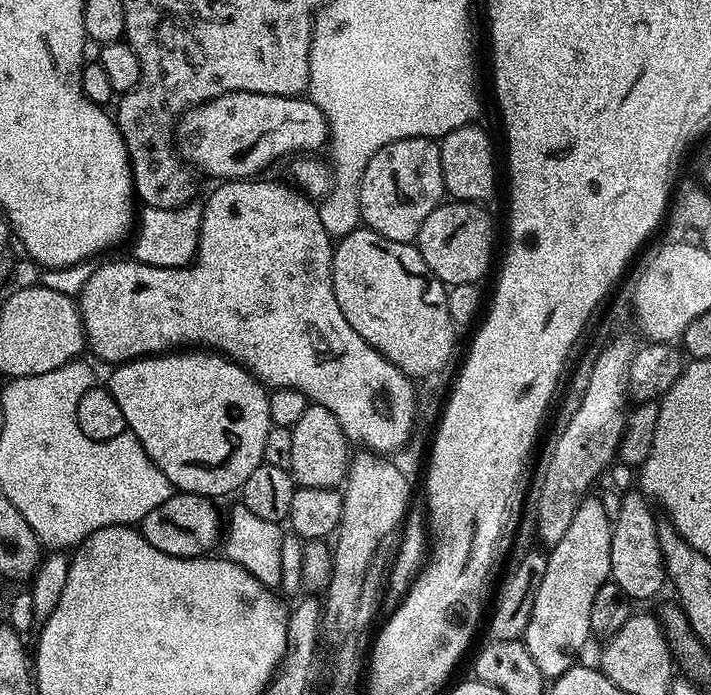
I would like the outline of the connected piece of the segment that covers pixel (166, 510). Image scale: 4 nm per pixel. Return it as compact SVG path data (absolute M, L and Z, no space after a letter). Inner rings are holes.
M173 491L162 506L154 506L154 510L140 521L140 533L150 546L154 546L154 550L162 550L162 554L203 556L211 553L222 536L222 516L220 520L220 512L212 504L215 503L209 497L199 496L196 492Z

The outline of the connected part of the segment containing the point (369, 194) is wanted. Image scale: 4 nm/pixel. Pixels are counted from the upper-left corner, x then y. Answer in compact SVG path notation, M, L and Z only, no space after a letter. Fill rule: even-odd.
M427 136L395 140L370 158L360 179L360 219L382 238L411 244L422 222L445 199L440 145Z

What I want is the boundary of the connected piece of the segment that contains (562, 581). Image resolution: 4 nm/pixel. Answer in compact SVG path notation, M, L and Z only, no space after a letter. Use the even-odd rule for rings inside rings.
M586 498L578 506L562 542L551 545L547 553L546 574L538 594L534 594L534 610L530 610L530 622L522 637L530 658L545 678L566 674L577 663L580 651L588 636L593 635L590 626L590 606L594 606L594 594L603 584L609 583L612 575L610 542L612 541L612 520L610 512L604 509L600 500Z

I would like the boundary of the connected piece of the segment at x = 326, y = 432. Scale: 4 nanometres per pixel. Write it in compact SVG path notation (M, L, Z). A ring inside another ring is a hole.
M309 403L306 414L298 418L291 430L294 443L290 471L297 485L301 488L340 488L348 474L350 442L344 436L342 426L338 426L338 418L334 418L326 406Z

